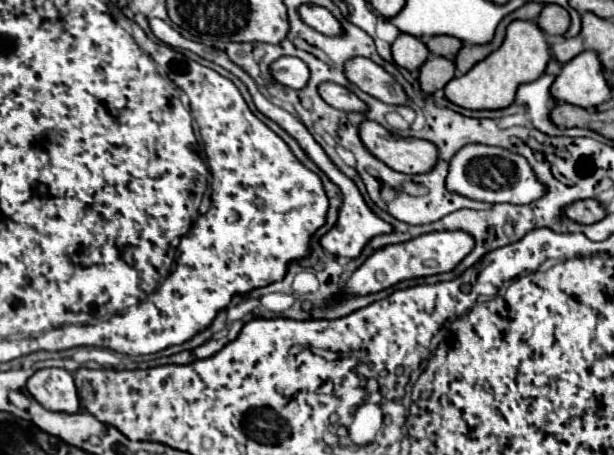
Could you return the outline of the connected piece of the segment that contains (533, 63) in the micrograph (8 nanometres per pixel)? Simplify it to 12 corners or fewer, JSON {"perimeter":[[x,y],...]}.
{"perimeter":[[513,21],[503,45],[445,85],[465,109],[503,109],[551,59],[535,21]]}

